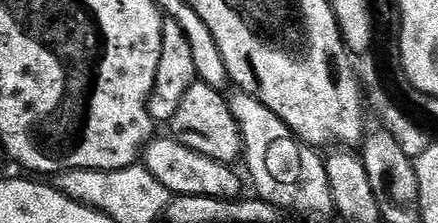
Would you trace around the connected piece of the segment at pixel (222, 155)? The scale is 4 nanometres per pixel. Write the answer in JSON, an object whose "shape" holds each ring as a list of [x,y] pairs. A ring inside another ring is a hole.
{"shape":[[[199,79],[193,81],[186,95],[182,95],[182,103],[178,103],[178,111],[174,111],[170,128],[175,140],[215,161],[232,163],[235,157],[237,160],[241,156],[244,148],[240,123],[230,111],[228,97],[221,90],[210,87]]]}

